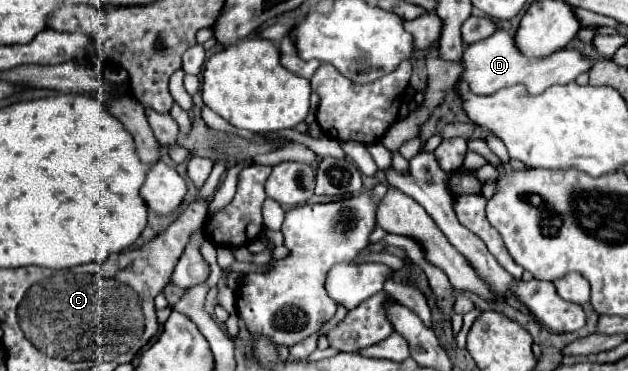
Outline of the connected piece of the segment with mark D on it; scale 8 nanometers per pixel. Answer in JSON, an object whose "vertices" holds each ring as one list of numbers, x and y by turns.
{"vertices":[[498,30,490,38,470,44,464,50,460,82,466,82,470,92,474,94,494,94,502,88,516,86,516,84,522,84,530,94,540,94,548,86,574,82,574,78,586,72,588,68,590,68,590,62,582,58,576,50,560,50,548,58,526,58,514,46,514,38,508,32]]}

